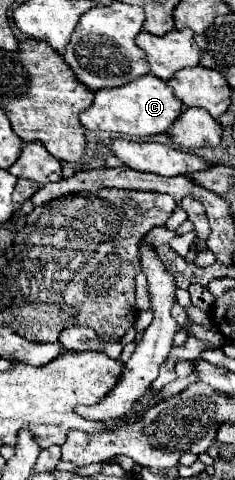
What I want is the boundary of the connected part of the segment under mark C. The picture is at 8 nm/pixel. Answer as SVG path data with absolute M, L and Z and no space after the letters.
M148 74L148 76L140 76L138 80L132 80L126 86L100 88L98 92L94 92L92 106L80 112L80 124L86 130L94 130L94 132L102 130L102 132L118 132L130 138L144 138L144 136L166 132L172 126L172 122L178 118L182 108L184 106L174 96L172 88L164 80Z

